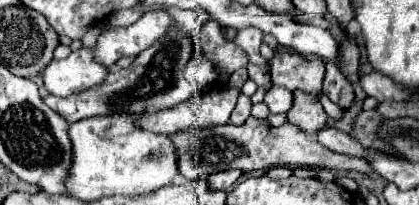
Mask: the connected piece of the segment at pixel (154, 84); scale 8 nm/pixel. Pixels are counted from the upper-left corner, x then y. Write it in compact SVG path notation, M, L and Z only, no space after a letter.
M172 25L160 41L144 49L130 67L120 69L112 67L108 77L104 79L102 85L90 87L82 93L70 95L70 97L54 97L48 95L44 97L44 103L54 109L60 117L64 117L68 123L94 117L94 115L106 115L106 113L116 113L116 111L160 111L160 109L170 109L182 101L186 101L192 95L190 83L182 77L182 67L190 61L192 57L192 37L184 27Z

